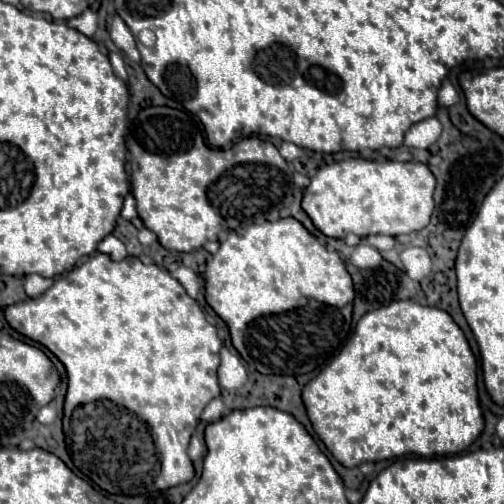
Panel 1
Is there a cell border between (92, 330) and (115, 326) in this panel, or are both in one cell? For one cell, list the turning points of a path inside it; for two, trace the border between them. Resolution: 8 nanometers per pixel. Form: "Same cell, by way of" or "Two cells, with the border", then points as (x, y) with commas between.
Same cell, by way of (114, 325)

